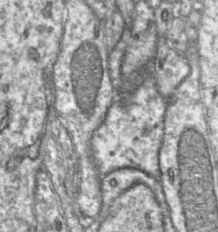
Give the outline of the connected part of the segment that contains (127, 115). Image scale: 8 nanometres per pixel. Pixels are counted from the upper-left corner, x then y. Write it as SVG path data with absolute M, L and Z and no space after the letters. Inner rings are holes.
M153 74L147 75L135 90L122 90L109 108L103 123L90 140L94 164L101 176L119 168L139 169L159 181L159 149L164 135L167 101L158 91Z

